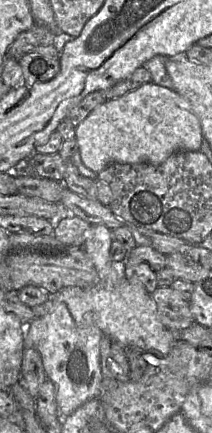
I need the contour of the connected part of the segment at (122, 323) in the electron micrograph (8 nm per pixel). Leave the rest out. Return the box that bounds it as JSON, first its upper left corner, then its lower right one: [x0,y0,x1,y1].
[32,225,174,356]

